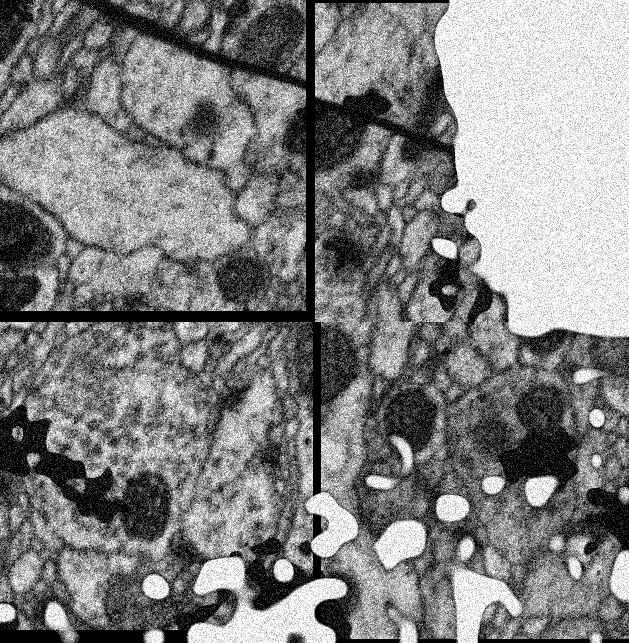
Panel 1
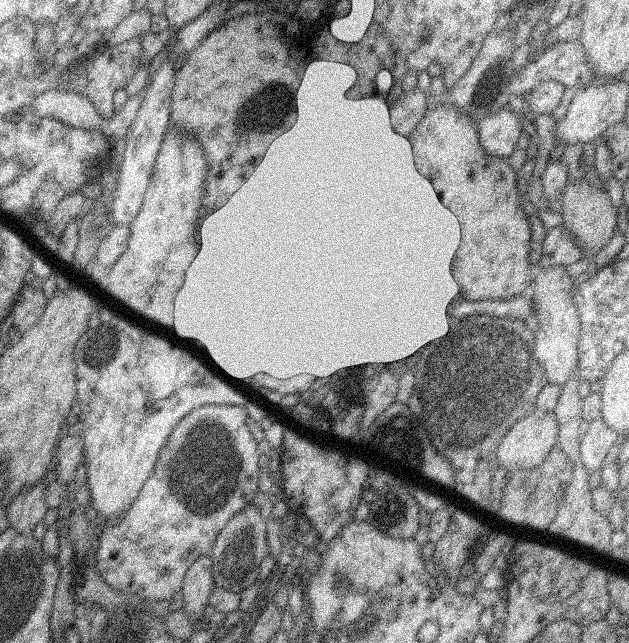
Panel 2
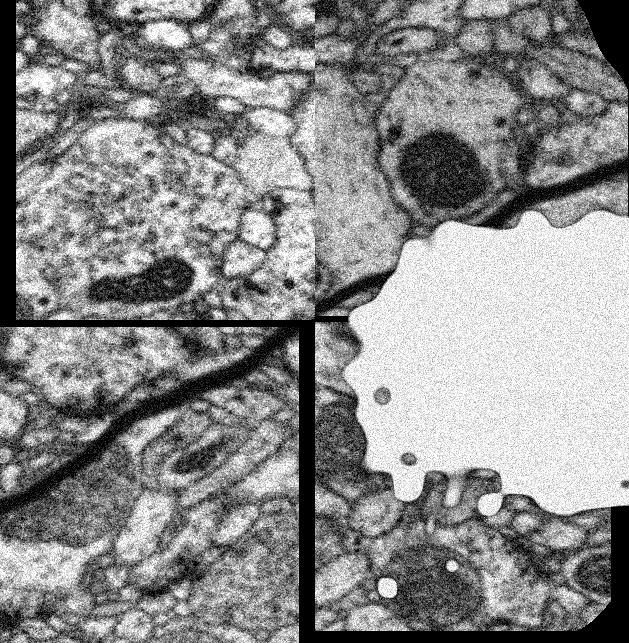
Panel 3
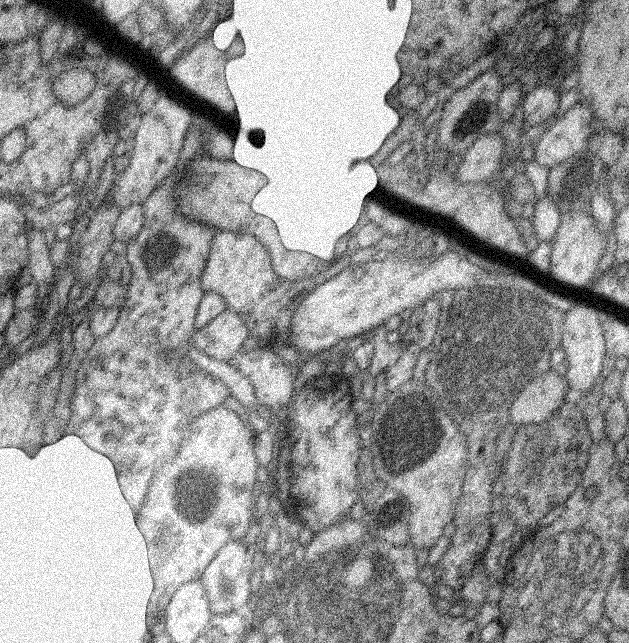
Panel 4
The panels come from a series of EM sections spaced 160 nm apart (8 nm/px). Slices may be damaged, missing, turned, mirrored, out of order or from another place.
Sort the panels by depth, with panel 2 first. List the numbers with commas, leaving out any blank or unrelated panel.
2, 4, 3, 1

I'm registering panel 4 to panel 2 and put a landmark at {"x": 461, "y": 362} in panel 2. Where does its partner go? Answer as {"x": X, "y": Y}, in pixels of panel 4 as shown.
{"x": 481, "y": 328}

